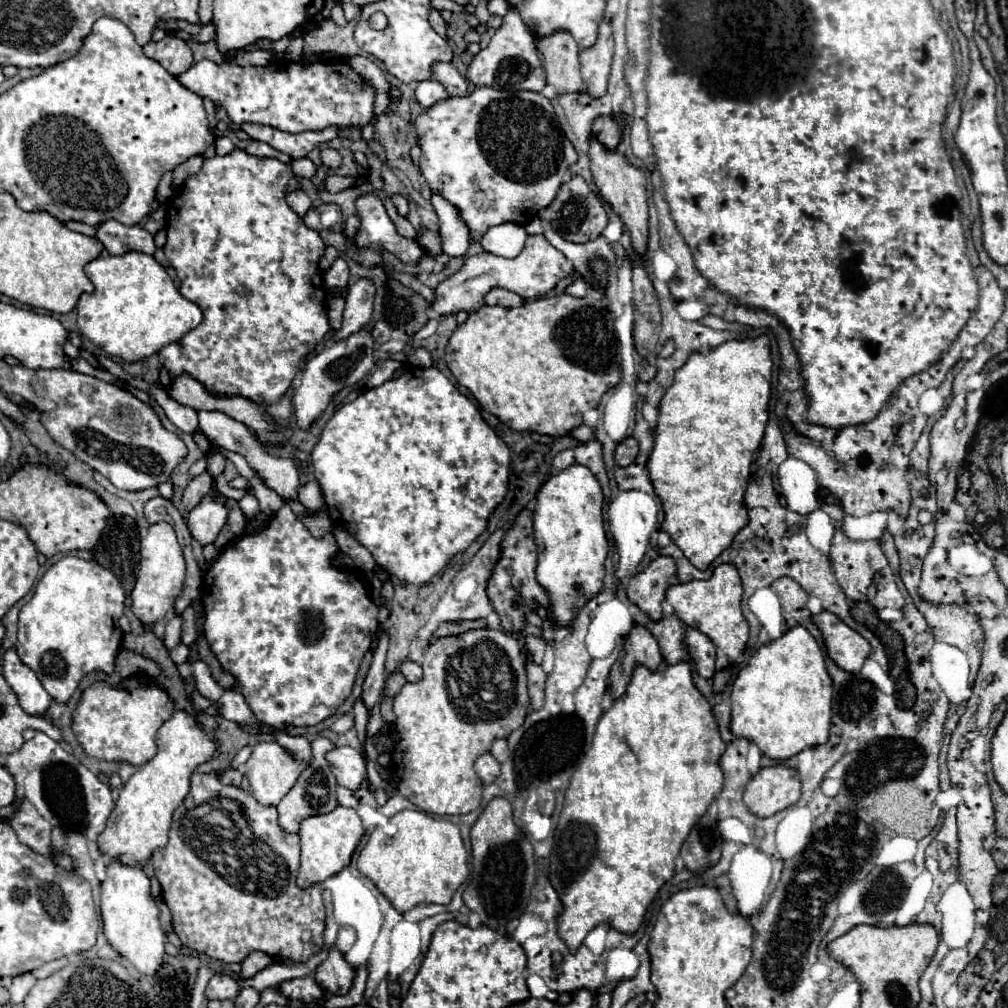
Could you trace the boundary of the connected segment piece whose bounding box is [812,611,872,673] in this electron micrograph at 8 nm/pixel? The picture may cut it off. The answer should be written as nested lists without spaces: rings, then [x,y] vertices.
[[[830,611],[812,615],[812,621],[822,631],[830,659],[844,671],[858,673],[864,667],[866,657],[872,653],[870,643]]]

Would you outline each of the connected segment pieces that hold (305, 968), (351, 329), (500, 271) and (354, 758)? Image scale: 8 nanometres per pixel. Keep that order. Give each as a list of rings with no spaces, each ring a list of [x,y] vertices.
[[[322,947],[316,955],[312,955],[306,963],[296,963],[296,965],[282,965],[282,963],[272,963],[268,965],[266,969],[258,971],[254,977],[240,977],[238,979],[238,985],[244,989],[244,987],[252,987],[256,991],[264,991],[268,987],[274,987],[282,981],[288,981],[288,979],[296,979],[296,977],[306,977],[310,973],[316,971],[316,967],[326,959],[328,955],[328,947]]]
[[[362,277],[348,287],[342,327],[340,327],[340,331],[334,333],[334,341],[346,339],[348,335],[356,333],[360,327],[370,323],[374,297],[376,297],[376,287],[374,287],[372,279]]]
[[[534,235],[534,237],[528,237],[522,253],[514,259],[504,259],[504,257],[490,255],[490,253],[480,253],[476,257],[464,257],[464,267],[458,273],[454,273],[452,277],[448,277],[444,283],[438,285],[436,301],[434,301],[432,309],[440,315],[458,313],[462,309],[472,313],[480,307],[484,295],[492,287],[504,287],[508,291],[518,293],[524,299],[536,299],[544,293],[552,291],[560,279],[570,277],[572,273],[574,273],[572,263],[560,251],[556,251],[544,239],[544,235]]]
[[[338,747],[336,751],[328,753],[328,763],[338,779],[338,785],[350,791],[358,791],[362,783],[368,781],[364,751],[356,751],[352,747]]]

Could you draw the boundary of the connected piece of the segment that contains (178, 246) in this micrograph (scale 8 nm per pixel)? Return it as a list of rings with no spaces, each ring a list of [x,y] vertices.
[[[234,149],[232,153],[228,153],[224,157],[216,155],[212,159],[206,159],[202,169],[196,175],[190,175],[186,179],[182,195],[172,199],[172,203],[168,207],[168,241],[164,245],[164,253],[166,253],[170,265],[174,267],[176,275],[180,279],[182,297],[196,303],[204,313],[204,323],[200,323],[200,327],[192,329],[180,341],[174,341],[174,343],[160,349],[160,353],[158,353],[160,363],[170,371],[172,377],[188,373],[194,379],[198,379],[202,385],[206,385],[206,389],[214,395],[240,395],[240,397],[256,401],[260,405],[272,405],[288,391],[294,375],[300,369],[302,359],[306,359],[316,349],[318,341],[322,341],[324,335],[330,331],[328,315],[326,315],[326,303],[324,303],[326,291],[324,291],[320,271],[318,271],[320,257],[324,255],[324,249],[326,249],[324,241],[320,239],[320,235],[316,231],[308,229],[306,223],[286,203],[286,195],[300,189],[300,187],[302,187],[300,181],[296,179],[296,175],[292,173],[292,169],[286,163],[282,163],[278,159],[252,157],[252,155],[246,155],[242,149]]]

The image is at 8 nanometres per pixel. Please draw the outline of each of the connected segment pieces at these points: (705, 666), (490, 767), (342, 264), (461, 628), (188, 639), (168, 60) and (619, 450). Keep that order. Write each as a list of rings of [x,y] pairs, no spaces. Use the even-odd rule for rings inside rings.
[[[688,629],[688,649],[696,663],[698,675],[704,679],[712,679],[716,673],[716,645],[710,641],[708,635],[700,633],[698,629]]]
[[[490,753],[480,755],[474,763],[474,769],[476,769],[476,773],[478,773],[478,777],[482,779],[484,785],[494,783],[494,779],[500,775],[500,763]]]
[[[342,257],[334,261],[330,271],[324,275],[324,281],[328,287],[336,287],[336,289],[344,289],[348,285],[348,265]]]
[[[472,619],[472,621],[450,621],[450,623],[442,623],[434,637],[446,637],[446,635],[460,635],[466,633],[470,629],[478,629],[478,627],[486,627],[486,619]]]
[[[190,605],[184,615],[182,615],[184,623],[182,623],[182,643],[184,645],[192,645],[196,639],[196,627],[194,627],[194,607]]]
[[[164,37],[158,43],[150,41],[144,45],[144,53],[146,53],[146,57],[158,61],[174,77],[182,75],[192,65],[190,47],[186,41],[182,41],[178,37]]]
[[[626,437],[616,447],[616,465],[628,467],[636,459],[636,455],[638,455],[638,441],[634,437]]]

